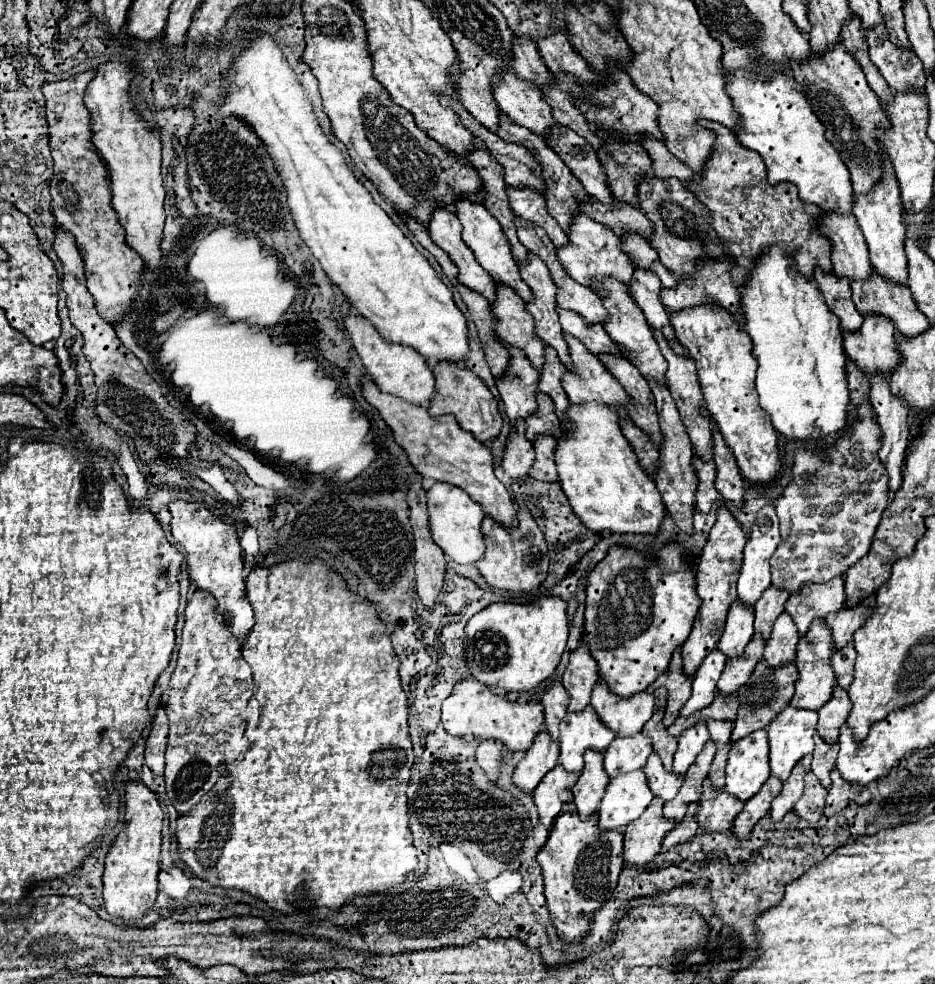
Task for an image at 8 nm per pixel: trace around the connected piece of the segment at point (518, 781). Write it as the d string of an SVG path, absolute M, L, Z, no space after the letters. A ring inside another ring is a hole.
M544 730L534 738L526 756L518 762L512 780L518 788L532 792L544 778L544 774L550 772L556 764L558 764L558 742L554 742L550 734Z

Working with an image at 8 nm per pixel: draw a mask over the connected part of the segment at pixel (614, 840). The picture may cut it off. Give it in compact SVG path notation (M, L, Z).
M564 810L554 820L548 840L538 852L538 862L544 876L544 896L558 936L564 942L578 944L590 930L590 916L612 896L624 868L622 832L602 832L598 828L598 812L590 820L580 820L576 810Z

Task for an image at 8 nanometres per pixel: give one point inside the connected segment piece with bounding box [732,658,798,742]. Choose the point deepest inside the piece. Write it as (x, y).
(769, 690)

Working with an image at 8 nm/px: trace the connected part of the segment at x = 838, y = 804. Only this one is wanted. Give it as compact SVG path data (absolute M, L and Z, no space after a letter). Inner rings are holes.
M834 768L834 772L832 772L832 786L828 790L828 800L826 800L824 816L834 816L834 814L842 812L854 800L856 794L860 794L860 790L854 788L852 784L846 784L840 778L840 772Z

